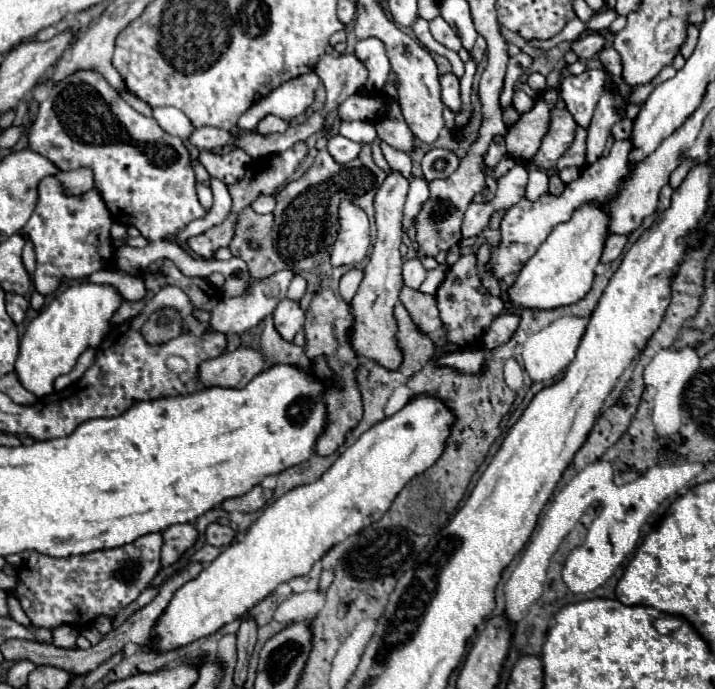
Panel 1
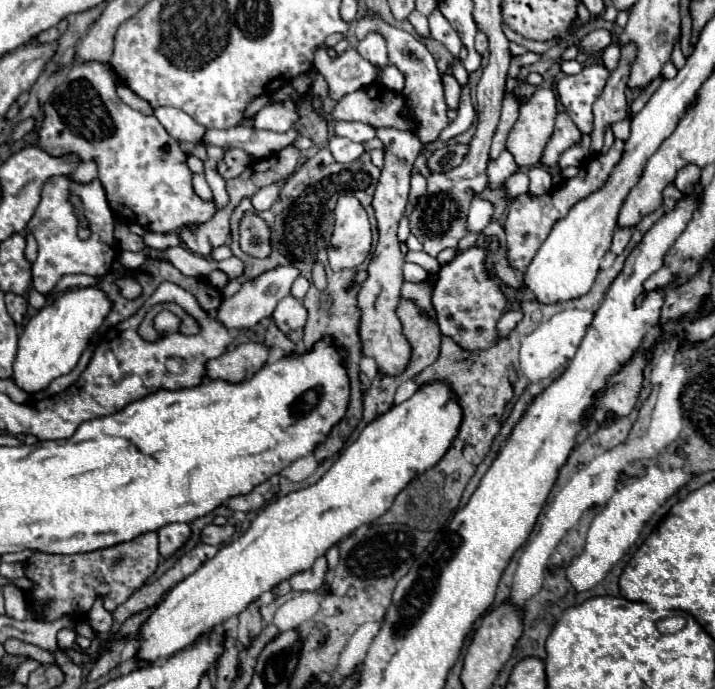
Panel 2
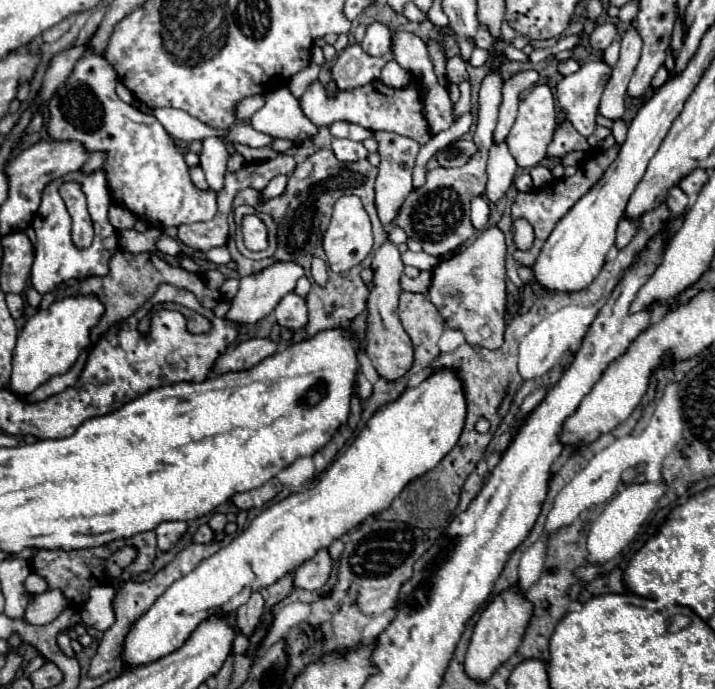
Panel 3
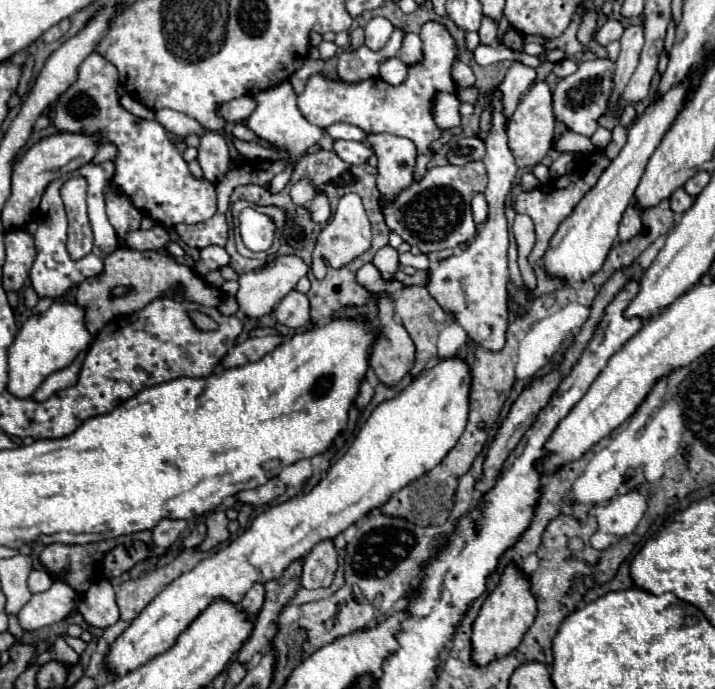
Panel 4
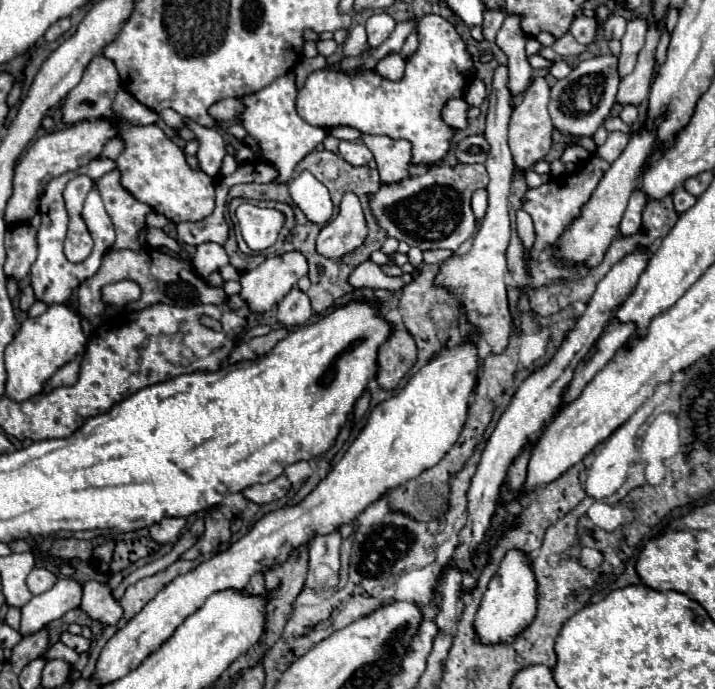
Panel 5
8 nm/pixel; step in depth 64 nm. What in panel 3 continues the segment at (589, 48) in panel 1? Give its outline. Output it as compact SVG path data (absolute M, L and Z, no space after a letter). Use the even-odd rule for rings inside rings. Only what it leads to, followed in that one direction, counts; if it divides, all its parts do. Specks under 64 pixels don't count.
M600 24L588 36L588 42L596 50L606 50L618 38L618 30L614 24Z

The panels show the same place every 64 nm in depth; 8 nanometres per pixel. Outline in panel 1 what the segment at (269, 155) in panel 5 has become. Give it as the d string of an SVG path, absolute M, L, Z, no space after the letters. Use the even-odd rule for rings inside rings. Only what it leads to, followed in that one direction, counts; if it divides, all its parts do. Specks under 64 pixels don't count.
M266 116L260 124L258 124L258 134L274 134L274 132L286 132L288 124L276 116ZM262 196L260 200L256 200L256 204L252 204L252 210L256 214L268 214L274 210L274 196Z

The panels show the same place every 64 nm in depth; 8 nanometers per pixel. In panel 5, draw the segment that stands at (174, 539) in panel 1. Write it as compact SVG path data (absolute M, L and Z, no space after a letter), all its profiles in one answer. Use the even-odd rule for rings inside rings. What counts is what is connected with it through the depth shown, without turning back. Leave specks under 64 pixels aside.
M164 518L158 524L150 526L150 536L158 544L170 544L170 542L178 540L178 536L184 530L184 526L186 526L184 518Z

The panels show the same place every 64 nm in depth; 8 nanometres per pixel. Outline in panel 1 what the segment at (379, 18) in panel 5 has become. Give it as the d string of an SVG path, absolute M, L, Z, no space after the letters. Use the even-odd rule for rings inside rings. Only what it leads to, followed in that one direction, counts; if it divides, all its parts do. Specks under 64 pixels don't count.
M376 38L358 40L354 54L368 68L366 90L378 90L380 92L388 80L388 74L390 74L390 62L386 58L384 44Z

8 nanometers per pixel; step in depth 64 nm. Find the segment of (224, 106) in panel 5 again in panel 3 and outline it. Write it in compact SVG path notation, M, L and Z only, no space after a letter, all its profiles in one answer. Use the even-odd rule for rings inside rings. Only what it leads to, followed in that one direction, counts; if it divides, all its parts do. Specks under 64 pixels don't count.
M260 94L260 96L250 96L250 98L244 98L242 102L238 102L238 106L236 106L236 116L238 116L238 120L250 120L252 118L252 114L256 112L256 110L260 110L262 106L264 106L264 96Z

